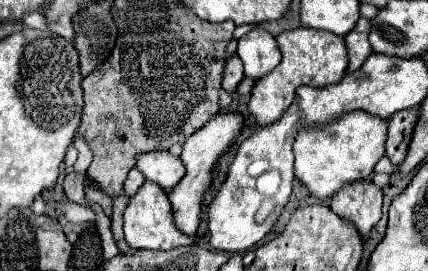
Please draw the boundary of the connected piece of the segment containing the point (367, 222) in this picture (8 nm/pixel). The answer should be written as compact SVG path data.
M371 180L347 182L331 198L331 210L341 220L351 222L363 242L367 242L371 230L381 220L381 204L383 204L383 194Z

